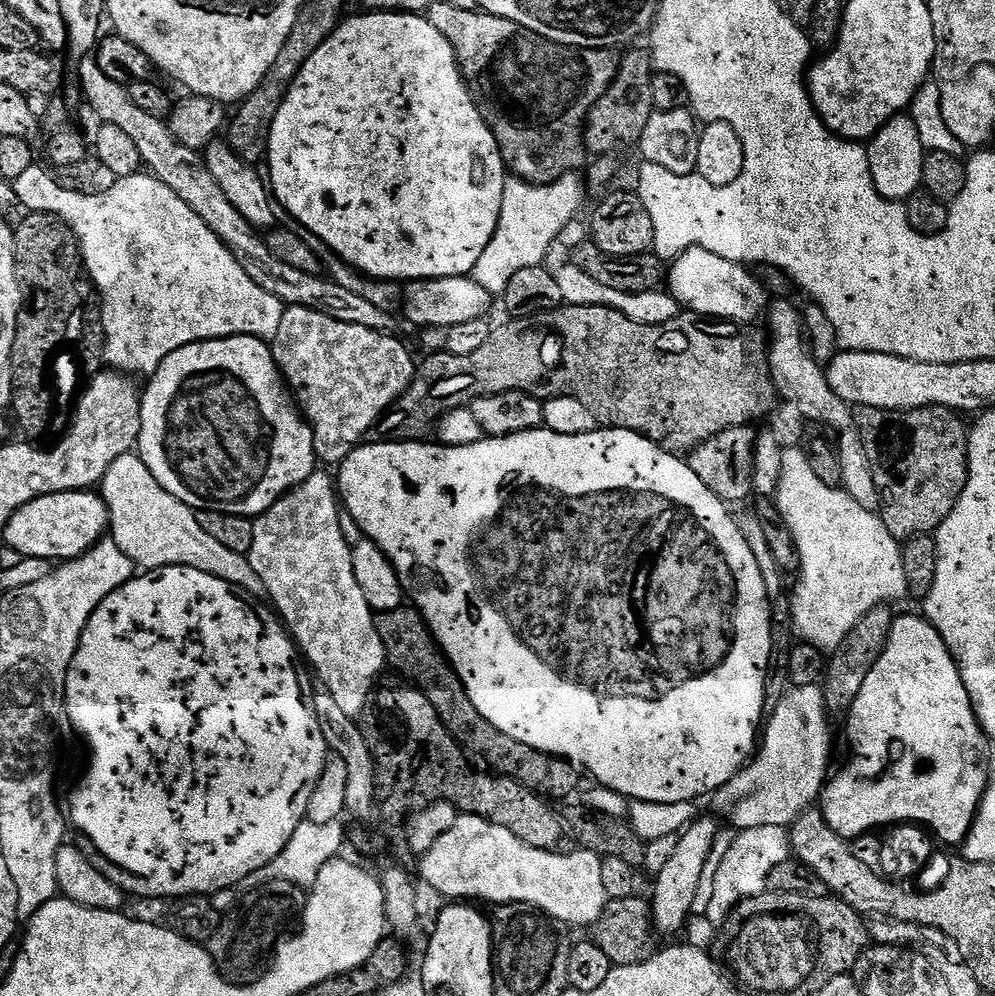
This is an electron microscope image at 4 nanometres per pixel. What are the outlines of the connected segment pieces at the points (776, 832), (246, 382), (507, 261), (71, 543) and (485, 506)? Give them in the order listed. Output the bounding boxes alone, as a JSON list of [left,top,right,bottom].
[[706,826,791,928],[138,336,318,518],[474,174,584,294],[3,490,110,562],[338,427,772,803]]

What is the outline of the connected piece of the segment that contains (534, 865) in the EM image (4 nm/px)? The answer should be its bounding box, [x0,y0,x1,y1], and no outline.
[419,814,608,926]

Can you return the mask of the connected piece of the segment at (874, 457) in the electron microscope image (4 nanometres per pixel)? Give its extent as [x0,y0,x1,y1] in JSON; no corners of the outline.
[852,406,969,542]

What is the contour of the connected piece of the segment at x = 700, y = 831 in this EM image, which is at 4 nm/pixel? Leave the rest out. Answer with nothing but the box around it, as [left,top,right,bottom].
[650,818,718,933]

